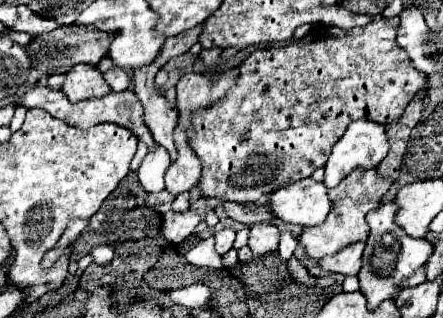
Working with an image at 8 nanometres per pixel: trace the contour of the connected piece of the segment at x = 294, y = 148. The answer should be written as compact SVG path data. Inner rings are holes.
M391 17L391 19L379 19L379 21L371 21L367 27L355 27L351 31L345 31L343 35L331 35L327 33L327 27L323 25L317 25L313 27L303 39L295 41L295 43L289 43L285 47L265 47L265 49L255 49L251 51L243 63L241 63L241 73L239 73L239 79L237 83L227 91L227 95L217 101L213 107L209 109L203 109L197 113L197 117L193 119L193 125L191 125L191 147L195 149L195 153L203 159L203 173L201 173L201 179L197 183L197 189L201 191L201 197L203 199L225 199L225 201L253 201L253 199L259 199L263 193L267 191L273 191L271 187L279 187L279 185L287 185L287 183L293 183L293 181L299 181L303 177L309 177L317 167L323 167L327 163L327 157L331 153L331 147L335 145L335 141L343 135L343 131L347 129L347 125L351 121L357 121L357 119L369 119L373 123L381 123L381 125L387 125L387 123L393 123L395 119L401 119L405 107L425 89L427 85L427 75L423 75L421 71L417 71L409 59L409 55L397 45L395 41L395 35L397 35L397 27L399 27L399 17Z

